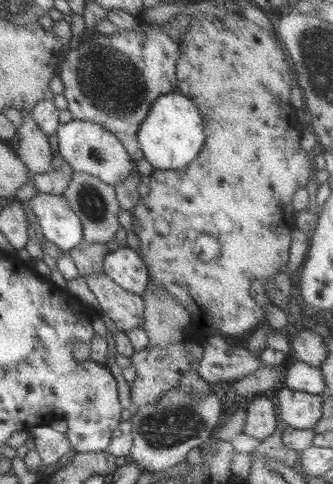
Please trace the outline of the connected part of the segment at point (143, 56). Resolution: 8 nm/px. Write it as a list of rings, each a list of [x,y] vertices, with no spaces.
[[[136,16],[144,31],[116,29],[111,35],[96,30],[66,50],[57,75],[64,83],[64,97],[73,120],[96,122],[114,134],[132,161],[144,159],[138,143],[138,129],[148,117],[150,107],[160,96],[178,92],[176,65],[180,54],[179,36],[165,34],[162,27]]]

